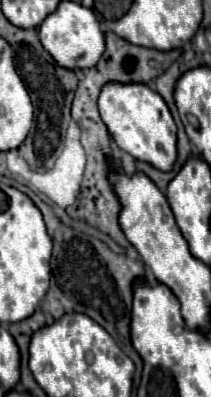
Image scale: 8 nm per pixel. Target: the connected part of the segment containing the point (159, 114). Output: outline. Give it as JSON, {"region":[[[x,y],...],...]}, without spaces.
{"region":[[[107,83],[99,95],[99,113],[119,149],[127,151],[137,161],[147,161],[165,173],[177,161],[177,125],[163,97],[147,85]]]}

